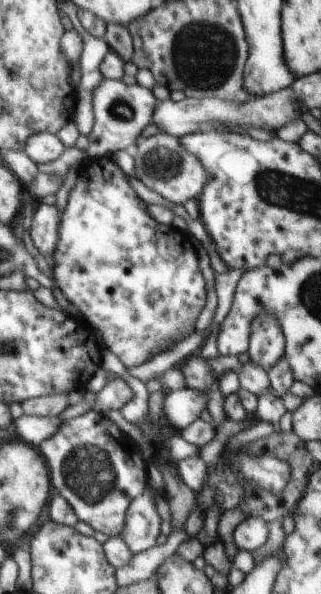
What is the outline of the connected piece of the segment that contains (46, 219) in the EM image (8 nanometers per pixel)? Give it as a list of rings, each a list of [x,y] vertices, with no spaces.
[[[39,203],[34,211],[30,239],[45,258],[53,255],[56,249],[61,215],[58,207],[45,203]]]

